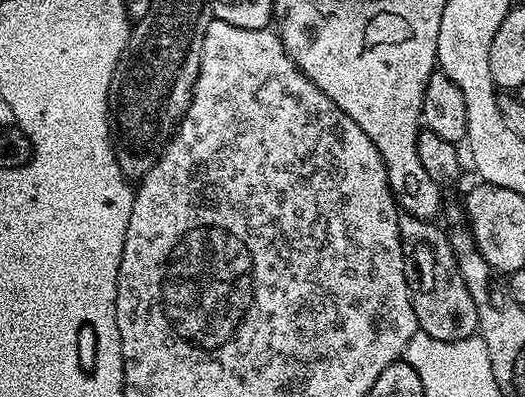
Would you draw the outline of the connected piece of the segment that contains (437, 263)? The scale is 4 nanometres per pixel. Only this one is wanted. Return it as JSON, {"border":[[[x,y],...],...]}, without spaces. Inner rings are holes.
{"border":[[[399,215],[403,267],[419,330],[433,336],[433,340],[446,342],[476,337],[479,321],[473,296],[469,296],[469,288],[461,280],[461,268],[457,268],[448,231],[435,225],[439,224],[426,218]]]}

